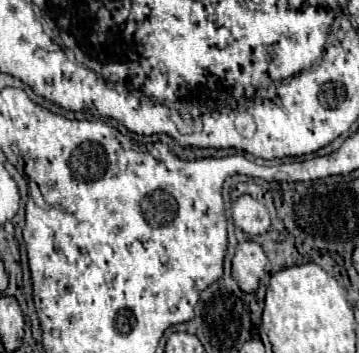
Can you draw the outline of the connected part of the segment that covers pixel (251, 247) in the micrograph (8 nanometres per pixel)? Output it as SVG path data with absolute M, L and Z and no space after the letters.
M245 240L237 244L235 256L233 256L233 278L237 280L243 292L257 290L259 280L265 274L265 264L267 264L267 256L257 242Z

